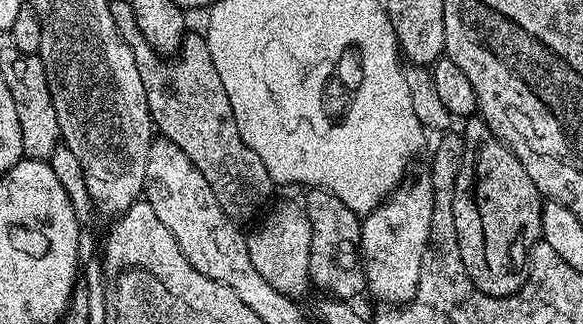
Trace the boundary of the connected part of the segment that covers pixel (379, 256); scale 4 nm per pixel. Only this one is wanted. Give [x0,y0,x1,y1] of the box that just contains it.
[359,173,433,305]

